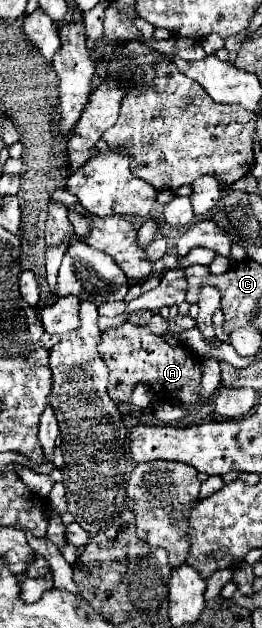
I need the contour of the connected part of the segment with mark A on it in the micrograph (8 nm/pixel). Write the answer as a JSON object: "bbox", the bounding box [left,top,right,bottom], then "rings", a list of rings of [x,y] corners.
{"bbox":[98,322,202,404],"rings":[[[126,322],[120,328],[112,328],[102,334],[98,344],[98,354],[108,366],[108,394],[114,402],[128,402],[136,382],[146,382],[160,396],[166,394],[168,400],[182,404],[198,404],[200,396],[200,376],[202,360],[194,358],[186,346],[168,346],[168,342],[150,332],[148,326],[134,326]]]}

